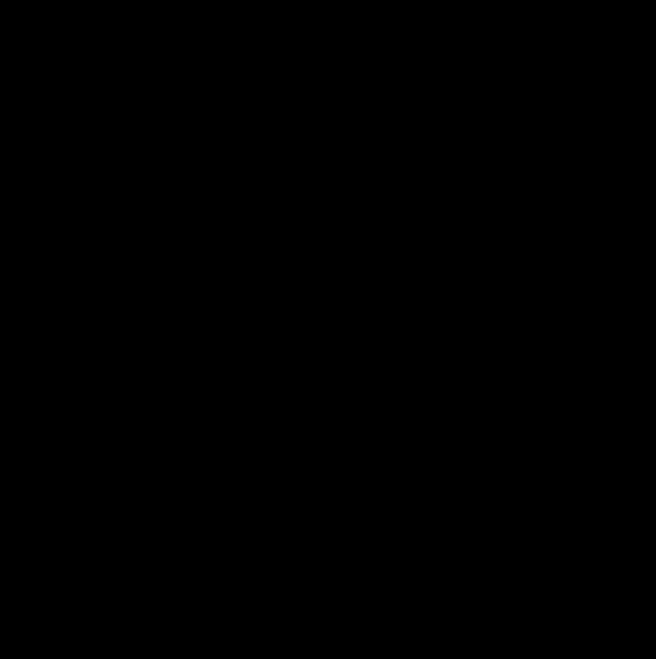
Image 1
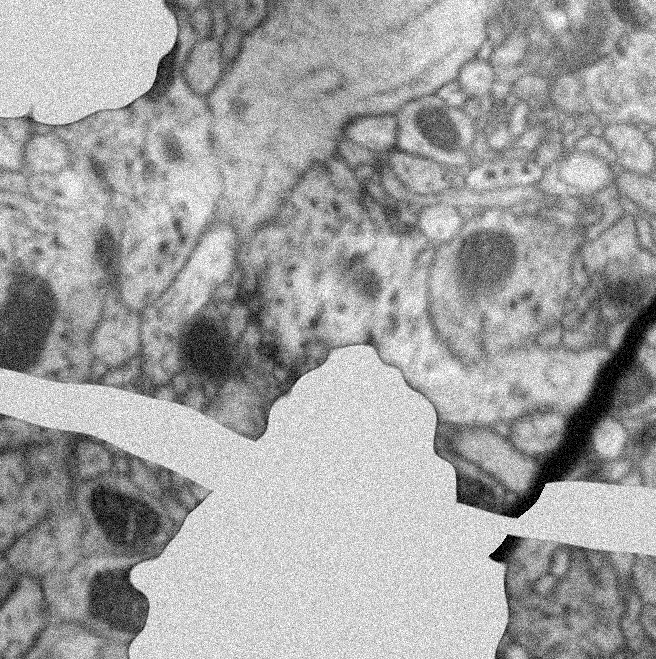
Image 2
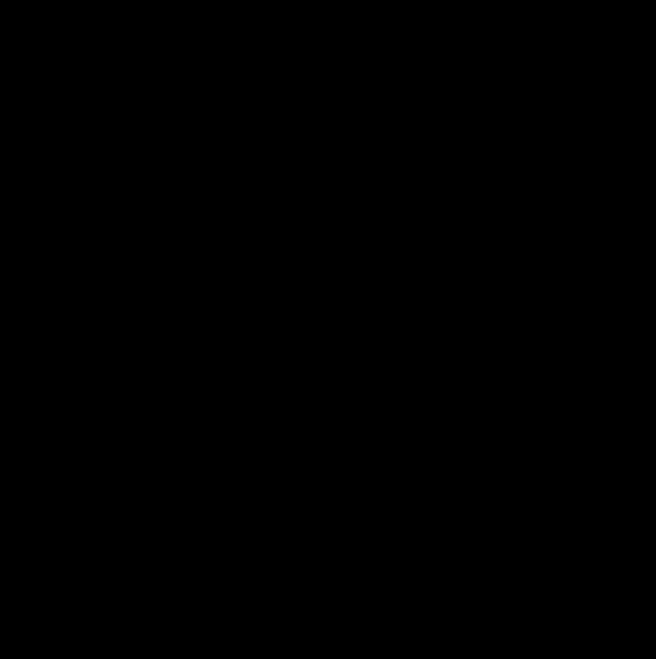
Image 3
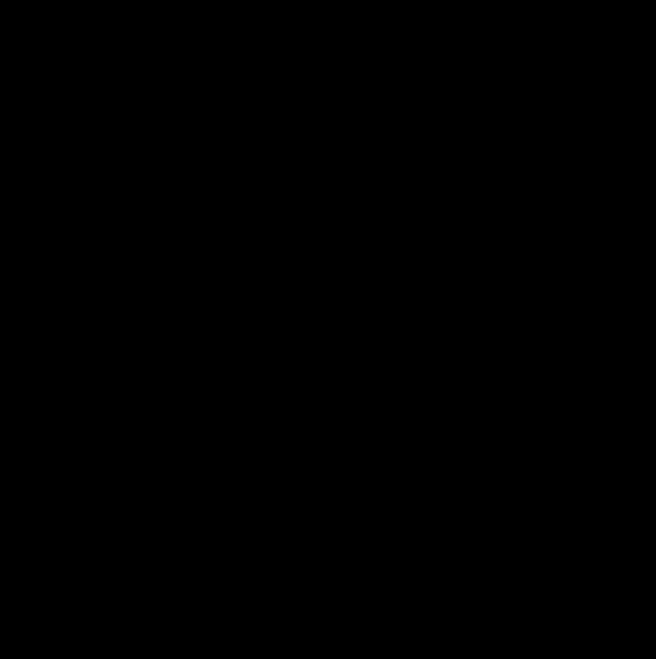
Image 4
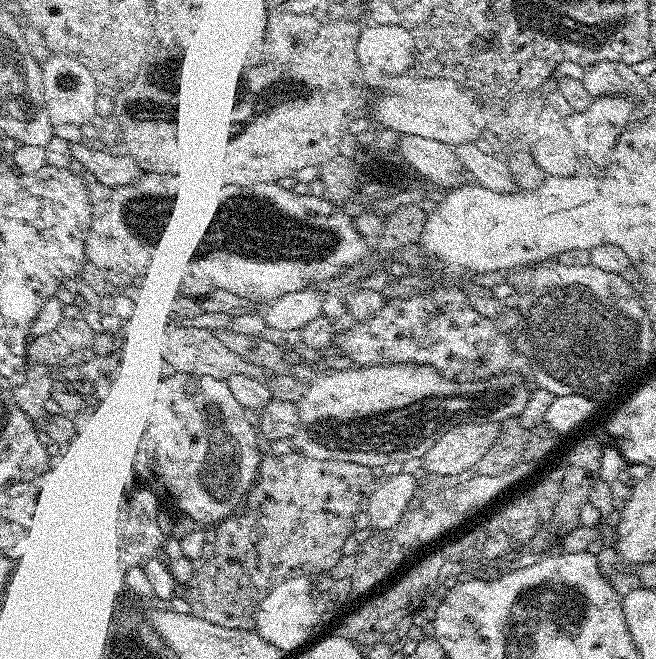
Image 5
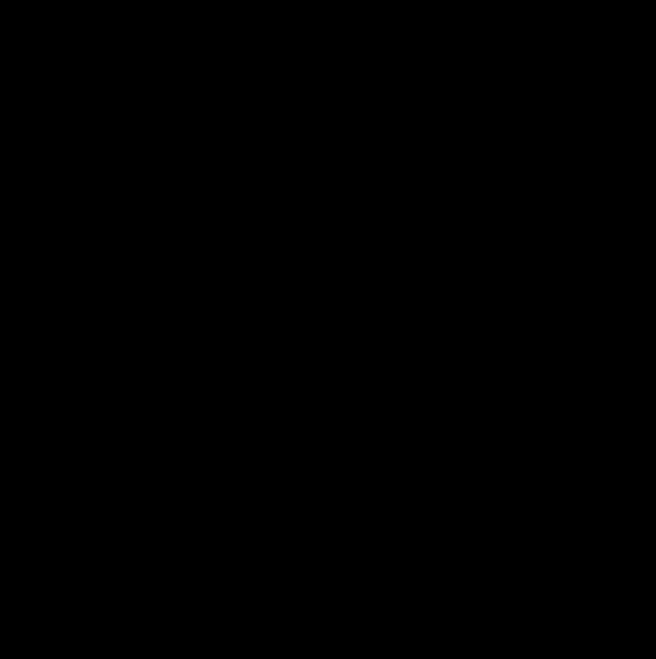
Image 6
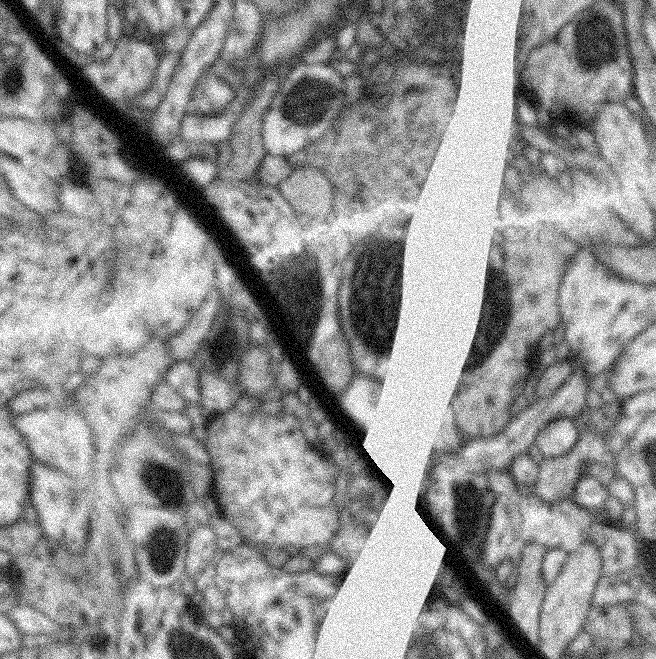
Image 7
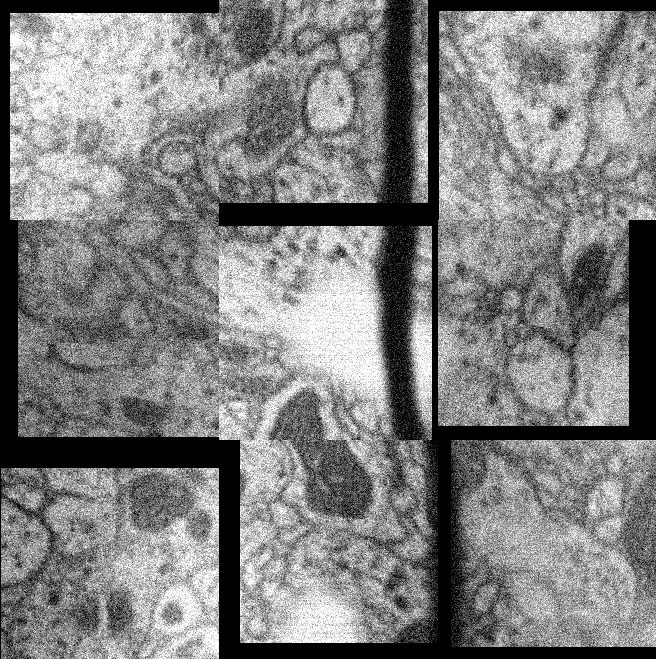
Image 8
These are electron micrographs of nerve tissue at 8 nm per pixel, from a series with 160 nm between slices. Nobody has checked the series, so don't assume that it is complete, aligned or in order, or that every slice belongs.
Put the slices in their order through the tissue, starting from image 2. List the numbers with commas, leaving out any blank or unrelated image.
2, 7, 8, 5

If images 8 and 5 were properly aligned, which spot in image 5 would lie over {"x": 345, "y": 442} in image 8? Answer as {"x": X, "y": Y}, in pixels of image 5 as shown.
{"x": 224, "y": 260}

